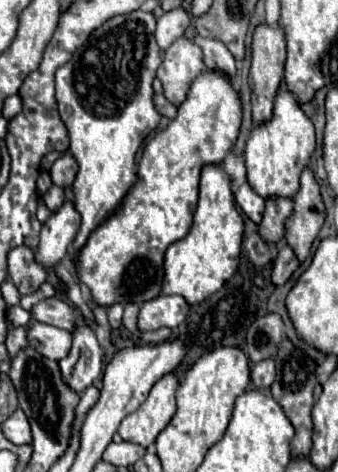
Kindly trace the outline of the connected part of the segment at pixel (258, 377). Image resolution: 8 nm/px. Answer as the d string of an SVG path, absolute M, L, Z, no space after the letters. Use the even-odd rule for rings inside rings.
M262 360L262 362L254 364L252 370L250 370L250 378L252 378L252 384L256 388L268 388L268 386L272 386L274 376L276 376L274 360Z

